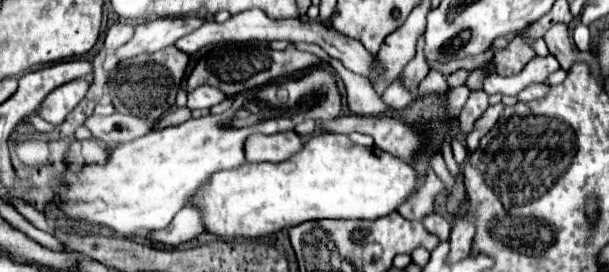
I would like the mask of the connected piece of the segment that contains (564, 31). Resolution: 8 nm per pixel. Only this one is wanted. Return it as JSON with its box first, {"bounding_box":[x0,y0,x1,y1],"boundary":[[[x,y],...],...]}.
{"bounding_box":[544,24,580,72],"boundary":[[[564,24],[552,26],[544,34],[544,40],[548,44],[550,54],[560,62],[560,68],[564,68],[566,72],[572,68],[574,62],[580,60],[580,50],[572,44],[570,34],[568,34],[568,26],[564,26]]]}

